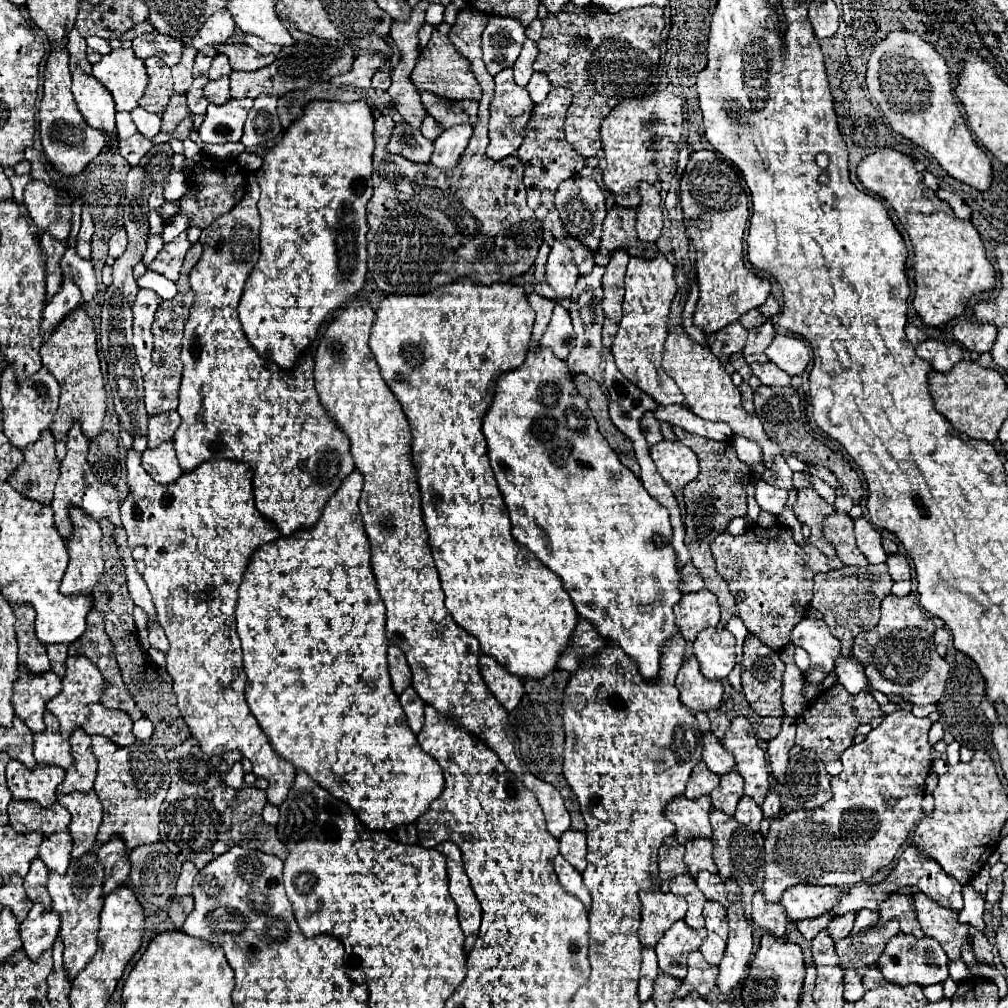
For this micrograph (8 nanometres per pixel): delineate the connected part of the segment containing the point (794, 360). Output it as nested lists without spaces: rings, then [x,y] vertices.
[[[778,333],[770,343],[770,347],[766,349],[766,357],[782,371],[794,377],[802,375],[806,365],[810,363],[810,347],[800,337]]]

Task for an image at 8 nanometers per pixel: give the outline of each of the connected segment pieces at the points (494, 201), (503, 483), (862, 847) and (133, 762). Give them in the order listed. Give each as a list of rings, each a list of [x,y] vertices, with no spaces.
[[[465,7],[458,13],[456,25],[451,27],[450,40],[464,57],[472,61],[472,71],[482,87],[478,125],[474,125],[474,133],[470,137],[468,149],[458,159],[458,165],[450,169],[450,173],[442,169],[434,169],[434,165],[414,163],[400,155],[386,153],[386,141],[390,139],[390,117],[380,115],[376,119],[374,129],[374,193],[366,205],[368,211],[368,273],[378,285],[378,289],[386,293],[400,295],[422,295],[440,285],[456,281],[460,277],[470,277],[476,283],[498,283],[508,281],[526,273],[538,255],[542,245],[542,225],[534,217],[534,211],[526,205],[526,189],[522,183],[524,165],[518,157],[506,157],[502,161],[494,161],[486,157],[488,143],[488,115],[490,101],[494,97],[494,79],[486,71],[482,61],[480,37],[484,27],[488,25],[486,13],[478,13],[474,7]]]
[[[530,347],[526,361],[514,369],[514,371],[506,371],[496,379],[496,387],[494,387],[494,401],[490,405],[490,409],[484,415],[482,421],[482,431],[488,443],[488,457],[490,457],[490,465],[492,471],[496,475],[500,493],[504,497],[504,503],[508,507],[510,513],[510,523],[512,523],[512,537],[524,545],[526,549],[530,549],[548,569],[552,569],[564,583],[566,593],[570,595],[570,599],[574,601],[576,611],[586,617],[588,621],[594,623],[594,627],[598,629],[598,633],[610,641],[616,643],[618,647],[622,647],[626,651],[628,657],[632,657],[644,679],[652,679],[658,675],[658,667],[660,667],[660,649],[666,645],[666,641],[678,633],[678,627],[674,623],[674,613],[672,607],[680,601],[682,593],[678,589],[680,585],[680,575],[676,571],[676,555],[672,549],[672,527],[670,527],[670,517],[666,513],[666,507],[662,507],[658,501],[654,501],[648,491],[644,489],[642,481],[620,463],[618,455],[614,453],[614,449],[604,441],[604,437],[598,431],[596,419],[592,417],[592,411],[586,405],[586,399],[578,393],[572,373],[568,369],[568,365],[558,359],[550,349],[546,347]]]
[[[896,711],[886,715],[884,721],[872,729],[864,743],[850,745],[842,753],[842,773],[832,777],[834,797],[816,811],[792,811],[770,823],[764,843],[764,885],[766,901],[778,903],[782,893],[798,883],[808,885],[836,885],[850,887],[874,877],[880,869],[892,863],[894,855],[908,839],[912,827],[924,817],[920,801],[924,797],[924,779],[932,765],[932,749],[928,731],[932,721],[918,719],[910,711]]]
[[[92,735],[92,751],[98,757],[98,777],[94,781],[94,791],[104,807],[102,825],[98,829],[98,843],[106,843],[110,837],[120,835],[126,847],[132,851],[138,845],[160,841],[160,805],[170,785],[166,749],[160,747],[154,739],[136,739],[132,745],[120,747],[104,735]]]

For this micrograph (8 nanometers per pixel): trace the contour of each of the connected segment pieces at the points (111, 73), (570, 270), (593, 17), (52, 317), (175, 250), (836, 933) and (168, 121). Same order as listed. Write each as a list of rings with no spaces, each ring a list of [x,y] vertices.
[[[114,49],[110,55],[104,55],[100,63],[92,65],[92,75],[112,93],[116,111],[138,107],[138,99],[148,85],[144,61],[132,49]]]
[[[556,239],[552,243],[546,263],[546,283],[554,287],[558,297],[570,297],[576,281],[578,281],[578,269],[574,265],[570,247],[564,241]]]
[[[566,3],[562,13],[548,13],[542,25],[544,31],[538,41],[540,55],[534,71],[546,73],[552,85],[562,85],[572,91],[572,105],[568,107],[564,125],[566,141],[580,155],[596,157],[602,149],[598,137],[600,123],[622,99],[666,89],[666,71],[658,69],[662,7],[606,13],[596,5],[578,9],[574,3]]]
[[[64,277],[60,291],[44,307],[42,337],[48,337],[54,331],[54,327],[62,321],[62,317],[66,317],[66,313],[76,309],[78,305],[80,305],[80,289],[78,285],[74,285],[74,281],[66,281]]]
[[[180,233],[174,241],[170,243],[164,243],[162,251],[156,255],[156,259],[148,265],[148,269],[164,275],[166,279],[170,281],[178,281],[180,277],[180,265],[182,265],[182,259],[186,255],[186,251],[190,249],[190,241],[186,237],[186,233]]]
[[[850,911],[850,913],[846,913],[846,915],[834,917],[834,919],[828,923],[826,931],[832,935],[832,939],[834,939],[834,941],[838,941],[838,939],[846,937],[846,935],[852,931],[854,919],[856,919],[856,911]]]
[[[174,93],[170,97],[168,107],[162,113],[162,131],[164,133],[172,133],[176,129],[176,125],[188,117],[188,107],[186,107],[186,97],[180,93]]]

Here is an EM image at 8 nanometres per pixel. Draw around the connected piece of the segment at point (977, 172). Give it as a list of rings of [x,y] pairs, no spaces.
[[[892,31],[874,49],[868,67],[882,79],[882,87],[868,89],[880,103],[890,127],[914,145],[926,149],[950,177],[978,191],[988,191],[992,185],[992,165],[972,139],[966,119],[962,117],[946,59],[916,33]]]

